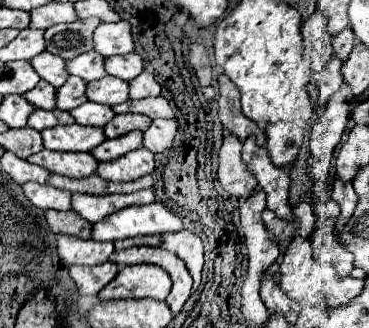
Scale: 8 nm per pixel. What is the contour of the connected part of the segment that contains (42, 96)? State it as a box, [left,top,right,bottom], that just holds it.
[25,81,57,111]

